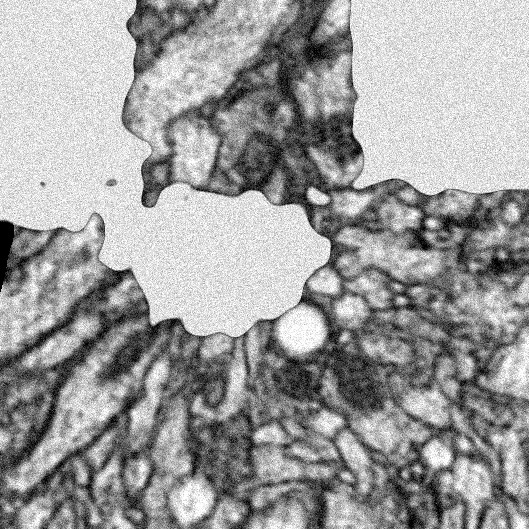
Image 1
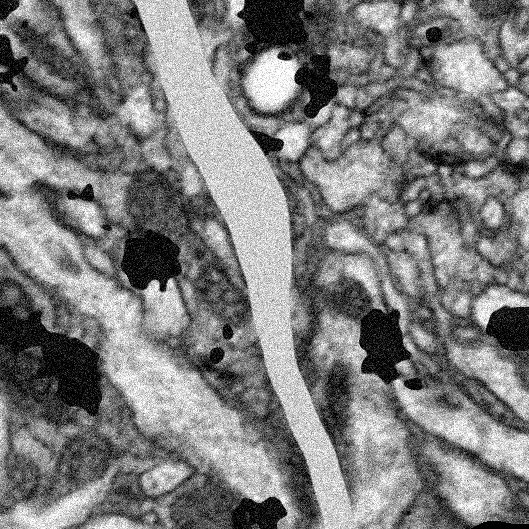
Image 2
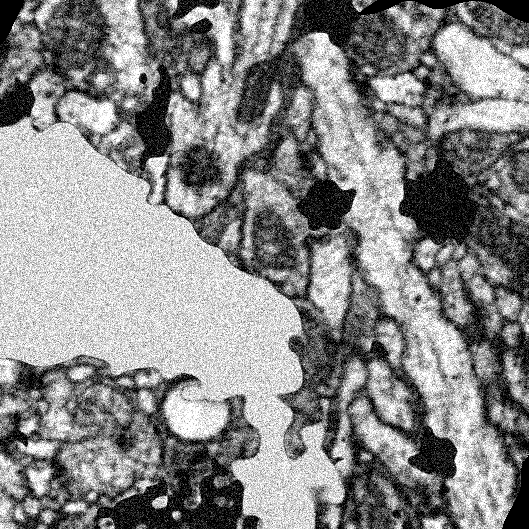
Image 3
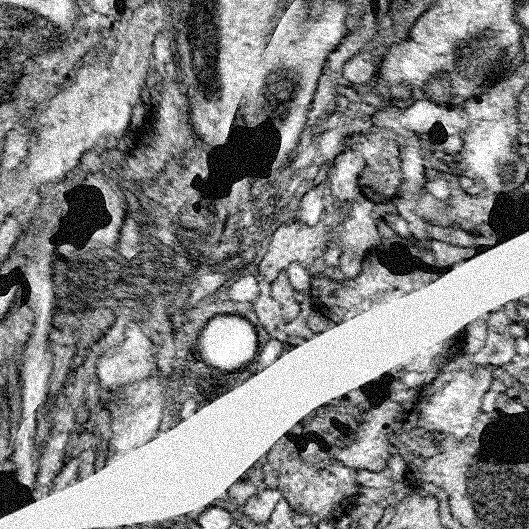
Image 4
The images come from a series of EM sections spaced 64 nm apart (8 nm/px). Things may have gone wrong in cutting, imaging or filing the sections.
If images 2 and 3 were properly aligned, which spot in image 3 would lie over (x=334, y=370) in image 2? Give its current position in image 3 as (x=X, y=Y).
(x=248, y=118)

